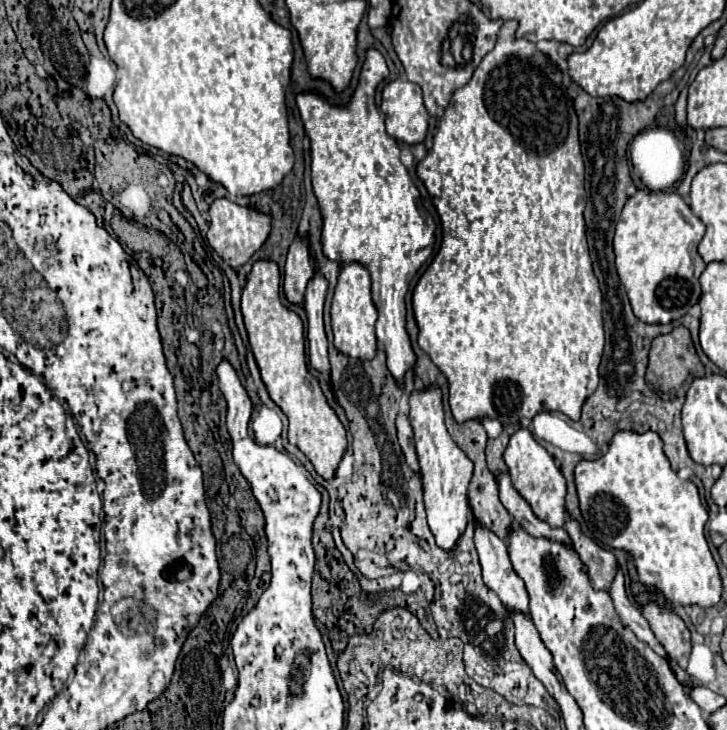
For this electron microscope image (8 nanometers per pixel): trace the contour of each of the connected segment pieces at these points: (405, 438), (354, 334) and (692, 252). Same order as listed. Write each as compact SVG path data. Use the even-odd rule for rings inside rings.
M399 415L397 417L397 433L399 433L399 445L405 453L405 461L407 465L419 473L419 463L417 463L417 453L415 453L415 445L413 445L413 431L411 431L411 425L409 425L409 419L407 415Z
M347 263L339 273L339 283L335 287L333 305L331 305L331 321L333 321L333 345L337 351L353 357L353 359L373 359L377 353L375 339L375 321L377 309L371 301L371 277L365 265Z
M639 189L625 203L613 239L615 265L639 321L667 325L687 315L699 301L699 275L705 269L705 261L699 257L697 245L703 233L705 225L677 193Z

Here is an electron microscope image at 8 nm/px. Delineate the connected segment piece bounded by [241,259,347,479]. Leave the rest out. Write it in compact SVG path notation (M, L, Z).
M259 259L241 293L241 311L245 319L245 329L249 335L251 351L255 355L261 379L269 391L269 397L281 407L289 419L289 441L297 445L313 463L315 471L321 477L333 477L335 469L345 453L347 439L345 427L339 421L337 413L329 407L319 379L309 373L305 361L305 337L301 317L285 307L279 299L279 281L281 273L277 263Z

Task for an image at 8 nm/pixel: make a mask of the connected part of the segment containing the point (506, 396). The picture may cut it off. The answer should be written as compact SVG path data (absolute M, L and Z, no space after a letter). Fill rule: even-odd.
M505 21L497 33L495 47L483 57L481 65L475 69L473 77L467 85L457 89L439 117L437 133L433 137L433 147L417 165L417 177L425 183L431 201L439 213L443 241L433 257L431 265L419 277L413 291L413 313L419 327L419 347L431 357L431 361L439 367L439 371L449 381L449 407L457 423L465 423L469 419L493 417L503 425L531 421L541 411L561 411L569 419L577 421L581 417L581 407L585 399L597 389L599 383L599 361L603 353L605 333L601 321L601 305L603 295L593 275L589 247L585 239L584 210L587 201L585 183L585 167L581 157L579 133L577 133L577 115L573 109L573 101L567 95L567 81L559 71L557 63L537 49L535 43L517 39L517 21Z

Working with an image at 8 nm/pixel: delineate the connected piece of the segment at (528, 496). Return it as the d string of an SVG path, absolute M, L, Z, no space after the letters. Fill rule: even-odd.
M519 429L509 437L509 443L503 451L503 461L509 469L513 487L531 505L533 513L539 519L547 521L551 527L563 527L565 525L567 485L565 485L563 473L555 465L555 459L545 451L545 447L541 447L527 429Z

